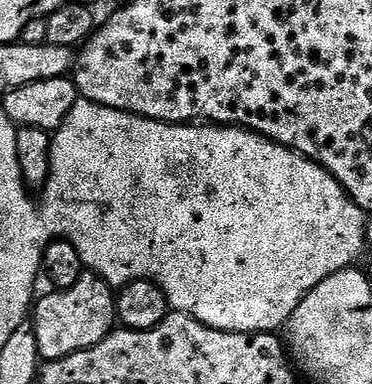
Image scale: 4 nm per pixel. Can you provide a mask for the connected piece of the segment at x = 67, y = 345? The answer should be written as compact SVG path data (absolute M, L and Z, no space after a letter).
M84 274L77 286L48 291L48 296L38 297L33 308L33 327L37 338L37 350L43 360L65 358L86 348L97 346L116 327L116 293L99 274Z

